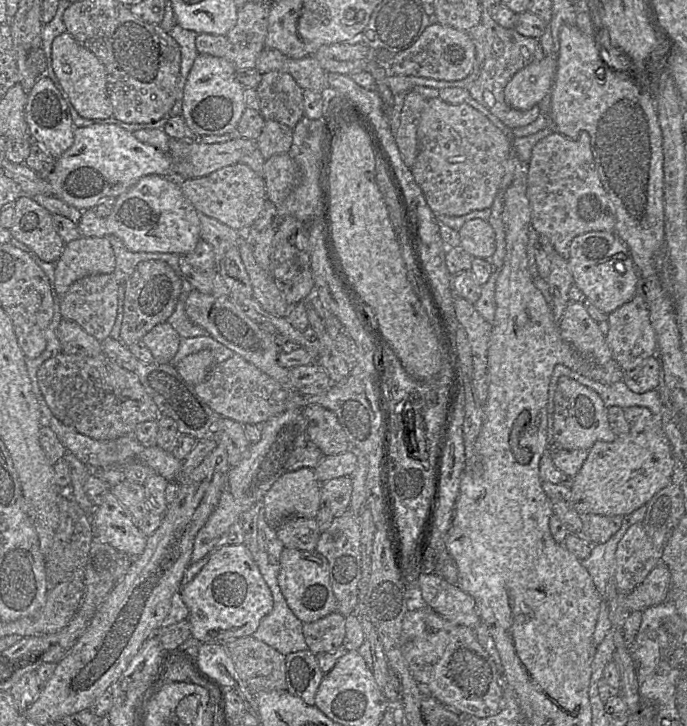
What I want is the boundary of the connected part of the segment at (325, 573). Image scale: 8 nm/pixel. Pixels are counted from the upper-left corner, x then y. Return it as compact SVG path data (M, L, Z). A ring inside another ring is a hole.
M284 548L280 556L278 585L288 607L302 623L314 622L337 611L327 560L315 550Z

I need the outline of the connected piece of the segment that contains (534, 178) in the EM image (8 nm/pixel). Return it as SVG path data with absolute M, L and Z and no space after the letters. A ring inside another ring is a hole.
M553 132L539 140L533 147L528 163L526 192L531 210L531 227L539 235L548 237L555 250L565 259L569 256L570 243L576 236L592 231L615 232L614 206L600 181L587 132L581 132L578 137Z

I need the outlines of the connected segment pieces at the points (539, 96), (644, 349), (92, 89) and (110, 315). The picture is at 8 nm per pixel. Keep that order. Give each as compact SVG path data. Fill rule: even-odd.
M551 54L519 70L505 86L506 104L521 111L539 105L552 90L557 64L557 55Z
M635 295L630 301L608 314L608 333L605 336L615 363L623 370L630 371L638 367L649 357L657 356L658 343L656 333L650 322L647 303L641 295Z
M65 31L52 42L51 68L69 105L83 118L111 118L113 108L107 94L107 73L105 66L97 56L79 44Z
M113 273L89 275L75 281L59 300L61 317L76 322L89 335L103 341L110 336L118 314L119 286Z

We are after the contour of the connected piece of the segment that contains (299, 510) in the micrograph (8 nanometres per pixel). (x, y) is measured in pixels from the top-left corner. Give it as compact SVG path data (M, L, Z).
M302 468L282 474L261 499L263 515L268 525L276 528L282 520L290 516L315 518L320 508L320 485L314 469Z

